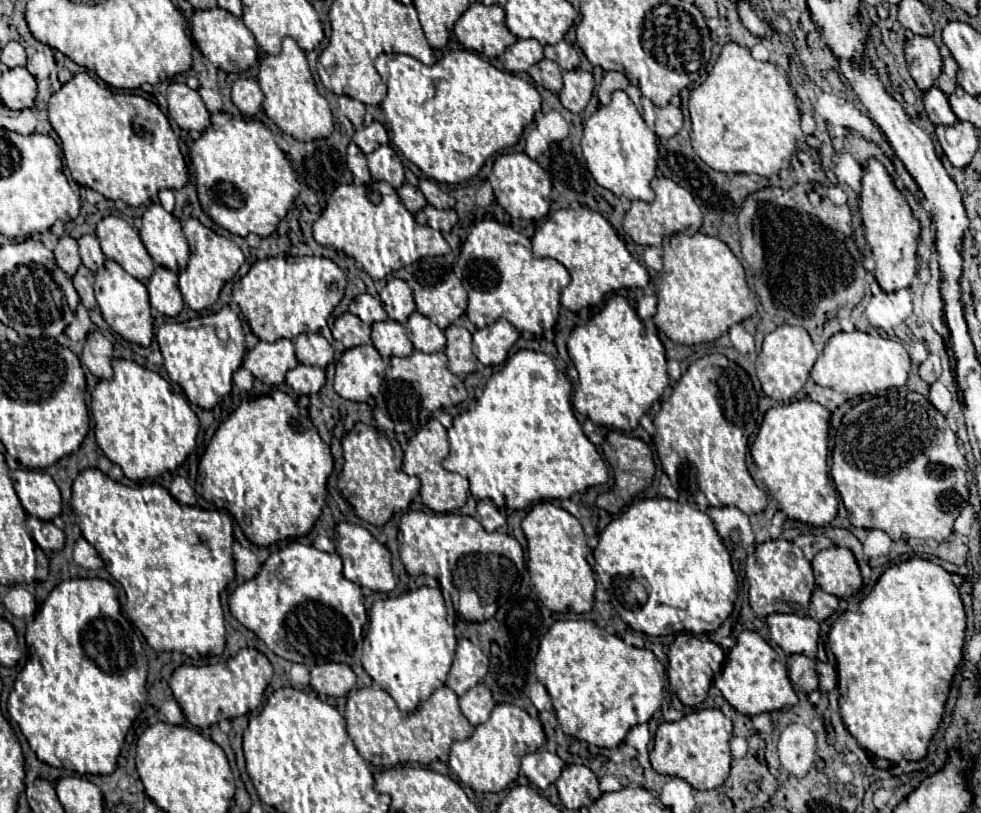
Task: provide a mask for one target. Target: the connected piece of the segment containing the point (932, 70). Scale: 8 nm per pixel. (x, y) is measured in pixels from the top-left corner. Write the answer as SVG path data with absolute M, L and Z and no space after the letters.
M919 35L909 37L905 45L905 57L917 87L921 91L931 89L935 85L935 79L941 75L941 67L943 67L939 47L933 43L933 39L931 37L925 39Z

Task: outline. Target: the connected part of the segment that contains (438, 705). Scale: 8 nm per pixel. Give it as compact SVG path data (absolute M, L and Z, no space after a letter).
M363 687L347 695L345 707L347 731L357 751L367 763L377 767L393 767L399 763L429 765L441 755L449 753L453 741L463 741L473 735L473 725L465 719L459 709L459 699L449 687L439 687L427 701L421 703L421 711L401 713L383 689Z

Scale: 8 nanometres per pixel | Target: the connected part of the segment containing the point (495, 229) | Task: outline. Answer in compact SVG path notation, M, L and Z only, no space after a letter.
M494 219L474 223L461 247L457 267L469 293L467 317L475 327L487 327L499 317L505 317L517 331L529 331L539 337L545 329L553 329L559 317L561 289L565 289L571 279L557 259L535 259L531 241L525 235Z

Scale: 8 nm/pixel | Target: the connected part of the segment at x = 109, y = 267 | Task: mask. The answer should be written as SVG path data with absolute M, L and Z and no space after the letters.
M107 259L105 265L97 271L97 281L95 281L95 297L99 303L99 309L105 317L105 321L115 329L123 339L139 343L147 347L153 339L153 317L151 317L151 305L149 305L149 293L147 287L131 277L121 265L115 261Z

